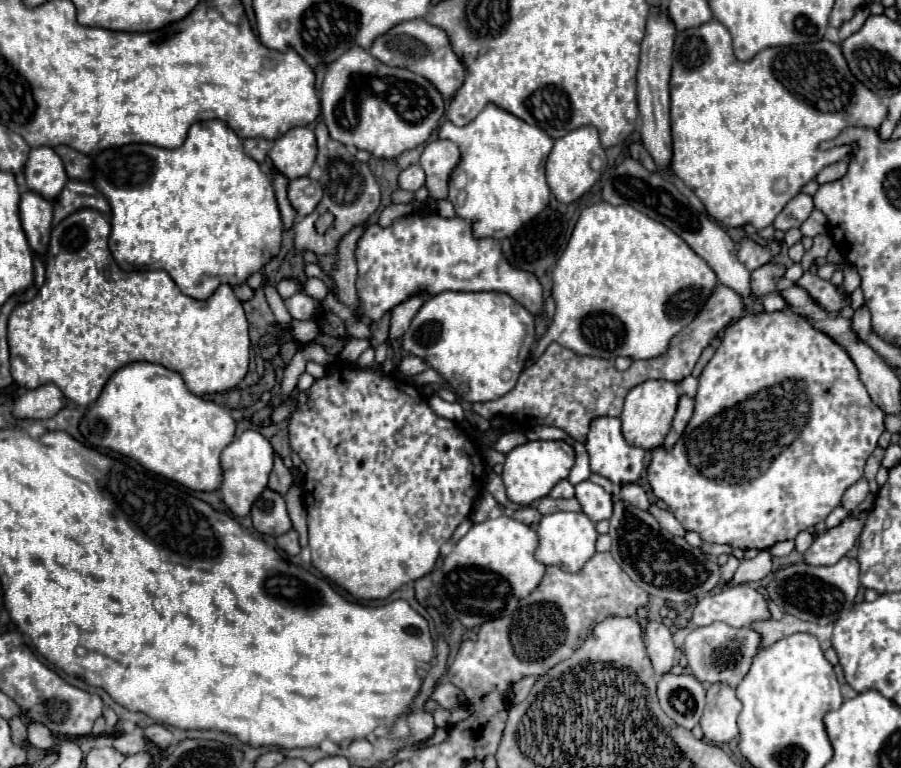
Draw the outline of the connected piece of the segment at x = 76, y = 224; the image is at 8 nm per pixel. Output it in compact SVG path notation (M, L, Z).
M79 209L75 213L71 213L69 217L65 217L53 231L51 231L51 243L49 243L49 261L47 261L47 273L45 273L45 285L39 289L39 293L13 309L13 313L9 315L9 331L7 331L7 337L9 337L9 353L11 353L11 375L15 379L17 385L25 387L25 389L37 389L39 385L47 385L47 383L55 383L67 399L75 401L77 405L91 405L95 403L95 399L101 395L105 383L109 381L109 377L121 369L123 365L127 363L133 363L133 361L149 361L149 363L157 363L157 365L163 365L171 371L177 371L181 373L187 389L195 395L207 395L207 393L225 393L225 391L231 391L235 389L243 377L247 375L247 369L249 369L249 347L251 347L251 341L249 341L249 325L247 325L247 319L245 319L245 313L243 313L243 305L241 301L233 295L233 289L229 285L221 285L207 301L197 301L197 299L191 299L187 295L183 295L177 285L173 283L173 279L167 275L167 271L123 271L109 247L107 247L107 239L109 239L109 233L111 233L111 225L109 221L95 209Z

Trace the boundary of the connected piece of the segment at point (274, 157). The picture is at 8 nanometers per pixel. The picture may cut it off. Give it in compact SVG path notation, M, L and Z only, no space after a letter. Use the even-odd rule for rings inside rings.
M307 127L289 129L285 135L275 139L273 149L269 151L273 165L287 179L305 177L311 165L315 163L315 155L317 155L315 133Z

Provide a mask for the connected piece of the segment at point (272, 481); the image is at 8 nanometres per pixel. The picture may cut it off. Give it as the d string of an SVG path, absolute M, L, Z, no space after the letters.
M275 457L275 467L273 467L271 477L269 477L269 489L279 491L279 495L287 495L287 491L291 489L291 485L293 485L291 471L283 465L281 457Z

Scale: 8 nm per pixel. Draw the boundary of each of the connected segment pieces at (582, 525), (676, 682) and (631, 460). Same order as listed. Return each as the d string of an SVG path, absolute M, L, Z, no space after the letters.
M551 513L545 515L537 527L539 535L539 547L535 551L535 559L545 563L545 565L555 565L563 571L579 571L591 555L595 555L595 541L597 541L597 531L591 519L587 519L585 513Z
M665 673L657 683L657 697L661 709L685 729L693 729L705 709L705 687L689 673Z
M599 417L599 419L593 419L591 427L589 427L589 433L587 433L585 449L589 453L591 471L607 477L609 481L613 481L617 485L635 483L639 479L641 471L643 471L643 455L645 455L645 451L641 447L629 445L623 439L619 417Z

